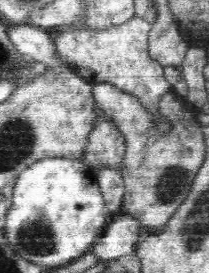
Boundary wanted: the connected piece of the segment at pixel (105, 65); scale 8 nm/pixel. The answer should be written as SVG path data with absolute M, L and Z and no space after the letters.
M133 17L123 25L117 27L99 29L91 31L90 29L75 29L69 27L67 31L61 31L60 35L53 41L57 47L57 53L69 64L70 69L78 73L87 82L93 85L99 83L111 83L124 93L135 95L151 114L157 113L159 102L163 95L172 93L173 87L169 85L164 75L163 66L156 63L149 54L148 35L152 24L142 18Z

